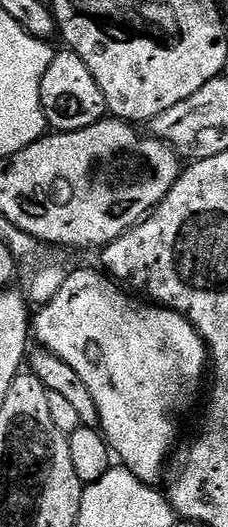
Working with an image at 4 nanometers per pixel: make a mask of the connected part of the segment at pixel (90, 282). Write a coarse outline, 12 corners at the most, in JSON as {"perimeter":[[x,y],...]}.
{"perimeter":[[94,268],[31,332],[156,485],[206,375],[186,316]]}

